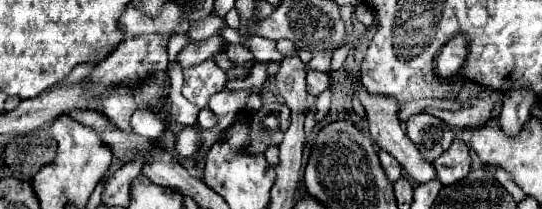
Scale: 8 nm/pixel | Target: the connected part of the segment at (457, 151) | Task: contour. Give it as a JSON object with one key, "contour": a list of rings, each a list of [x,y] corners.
{"contour":[[[454,139],[452,145],[432,163],[442,185],[452,185],[472,171],[470,149],[464,141]]]}

